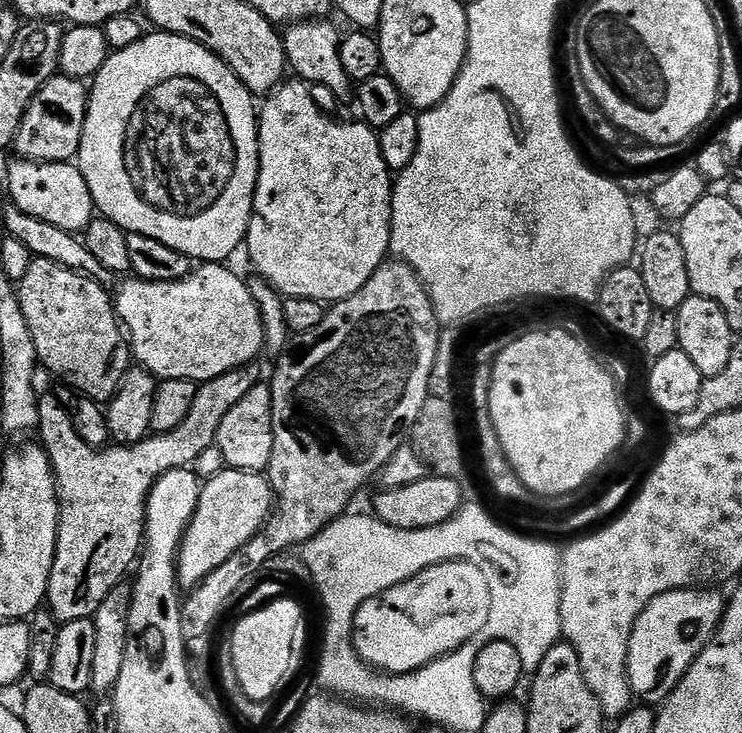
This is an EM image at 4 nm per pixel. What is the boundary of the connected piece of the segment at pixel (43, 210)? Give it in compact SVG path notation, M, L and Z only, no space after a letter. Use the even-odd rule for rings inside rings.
M23 158L13 159L8 168L8 192L16 208L59 230L80 234L94 219L94 205L90 186L82 178L79 167L72 162L38 162Z

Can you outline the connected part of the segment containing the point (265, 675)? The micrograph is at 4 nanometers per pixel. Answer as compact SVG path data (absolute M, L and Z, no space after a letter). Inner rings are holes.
M273 599L244 616L232 632L232 660L241 690L252 702L266 702L300 668L308 624L296 600Z

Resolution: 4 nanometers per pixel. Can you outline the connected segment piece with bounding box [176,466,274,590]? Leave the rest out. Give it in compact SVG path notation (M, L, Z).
M221 467L221 472L203 481L198 506L180 540L180 553L176 555L176 582L181 589L191 590L206 578L234 550L242 550L260 532L274 507L274 493L267 479L258 472L243 472L237 468Z

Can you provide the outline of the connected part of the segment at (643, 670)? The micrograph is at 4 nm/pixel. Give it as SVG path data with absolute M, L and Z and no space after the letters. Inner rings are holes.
M703 587L679 588L664 592L634 622L628 647L628 677L633 697L648 706L660 706L682 682L690 666L712 641L712 635L724 617L725 593L704 592Z

